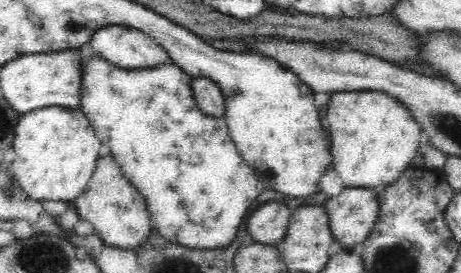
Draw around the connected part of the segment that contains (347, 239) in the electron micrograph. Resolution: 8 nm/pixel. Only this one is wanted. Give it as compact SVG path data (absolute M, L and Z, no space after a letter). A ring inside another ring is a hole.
M343 189L323 203L334 241L345 251L356 251L373 230L379 202L371 189Z

